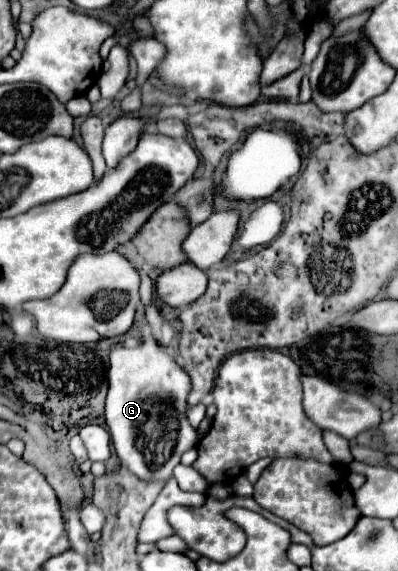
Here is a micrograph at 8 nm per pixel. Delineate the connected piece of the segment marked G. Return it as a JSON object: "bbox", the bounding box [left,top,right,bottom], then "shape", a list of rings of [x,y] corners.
{"bbox":[106,340,196,482],"shape":[[[154,340],[138,348],[116,348],[110,354],[106,426],[120,464],[144,482],[172,478],[180,456],[196,446],[196,430],[186,420],[188,386],[188,374]]]}

